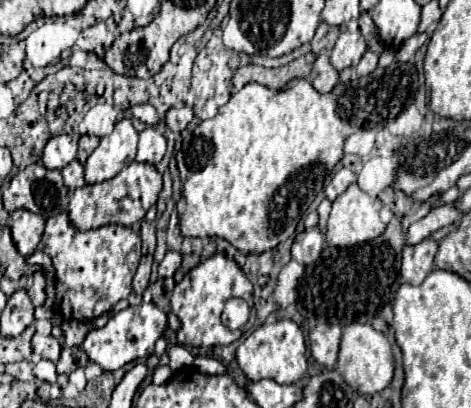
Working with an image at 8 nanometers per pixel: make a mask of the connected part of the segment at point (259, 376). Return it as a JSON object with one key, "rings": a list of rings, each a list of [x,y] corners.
{"rings":[[[282,319],[272,325],[260,325],[238,349],[236,349],[236,361],[242,369],[242,373],[250,381],[262,381],[262,379],[272,379],[280,385],[294,383],[306,375],[306,343],[304,343],[304,333],[302,329],[290,321]]]}

